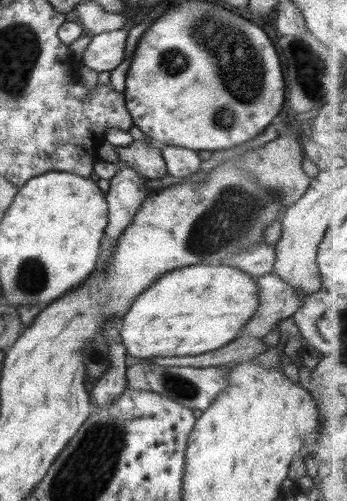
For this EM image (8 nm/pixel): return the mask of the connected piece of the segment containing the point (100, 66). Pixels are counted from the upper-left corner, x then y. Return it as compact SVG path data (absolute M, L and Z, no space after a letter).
M122 29L92 35L92 40L77 65L86 65L98 72L114 70L126 56L124 48L128 35L129 32Z

